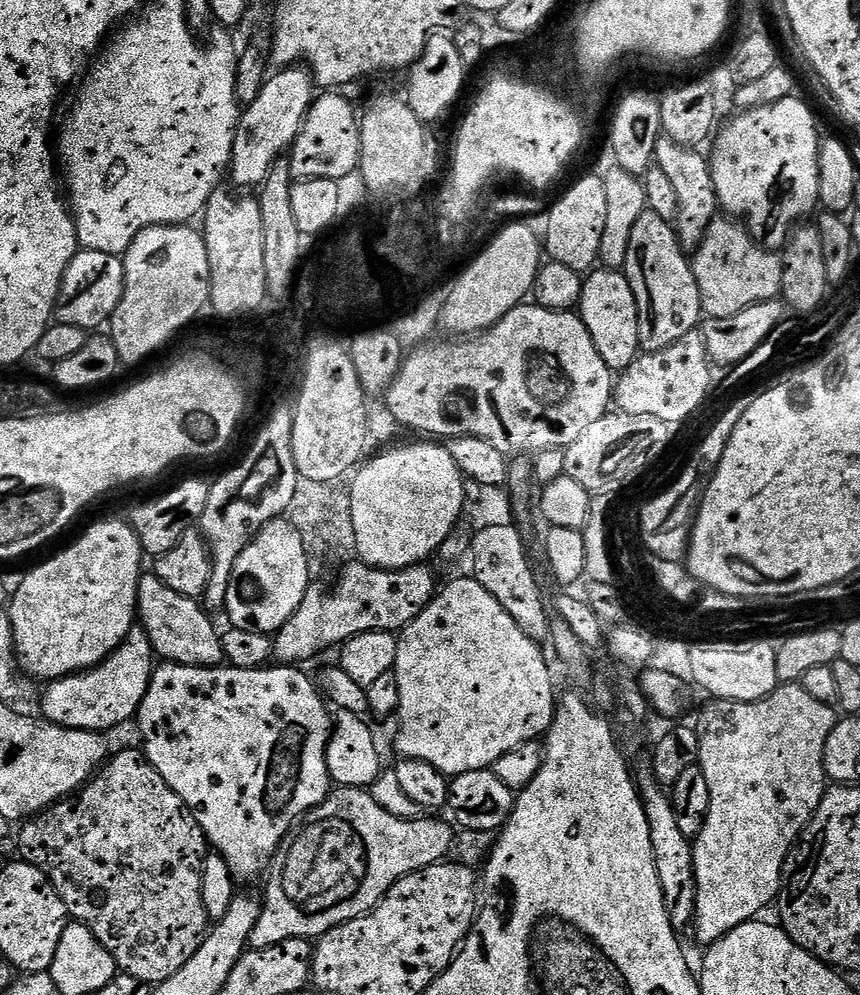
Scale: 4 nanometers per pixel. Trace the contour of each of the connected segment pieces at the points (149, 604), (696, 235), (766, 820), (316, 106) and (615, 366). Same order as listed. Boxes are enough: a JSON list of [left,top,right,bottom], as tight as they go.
[[136,574,225,668],[655,135,718,250],[691,683,838,946],[290,91,360,182],[578,267,641,373]]

